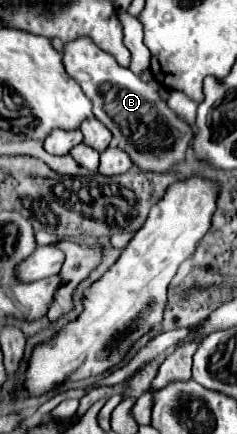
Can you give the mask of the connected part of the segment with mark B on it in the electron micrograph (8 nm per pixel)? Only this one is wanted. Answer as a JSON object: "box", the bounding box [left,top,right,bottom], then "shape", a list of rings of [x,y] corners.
{"box":[63,38,193,172],"shape":[[[89,38],[65,44],[63,64],[67,74],[93,100],[93,114],[97,120],[111,130],[111,146],[125,150],[135,166],[145,172],[169,172],[175,164],[185,162],[193,140],[193,128],[163,100],[157,80],[151,78],[143,82],[129,68],[119,66],[111,54],[97,48]]]}

